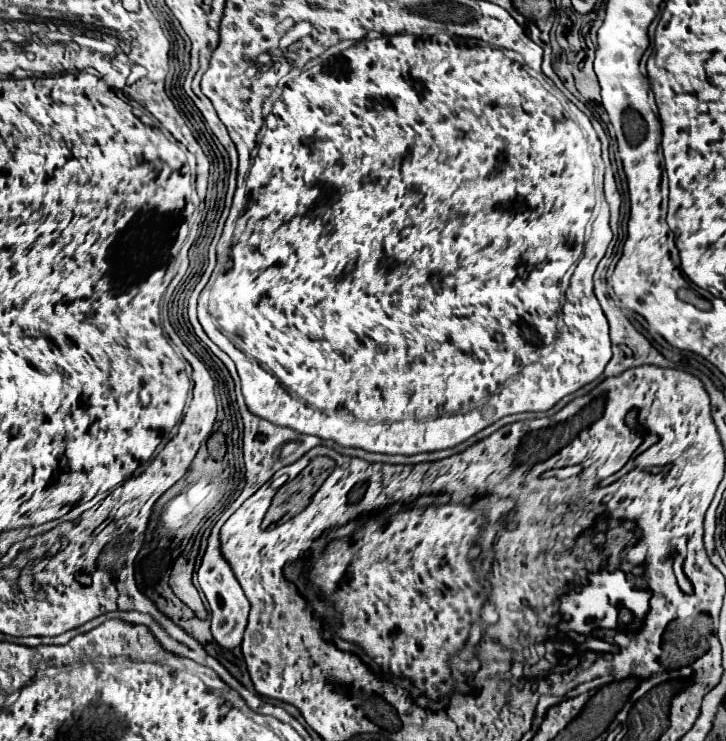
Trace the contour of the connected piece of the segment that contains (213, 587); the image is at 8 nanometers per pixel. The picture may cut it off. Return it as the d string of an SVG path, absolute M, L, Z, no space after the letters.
M206 549L202 565L198 569L198 583L200 583L200 589L204 591L204 595L208 599L208 605L210 605L212 635L214 635L216 643L224 649L236 649L242 643L250 603L248 603L240 583L236 581L230 565L224 561L220 549Z

